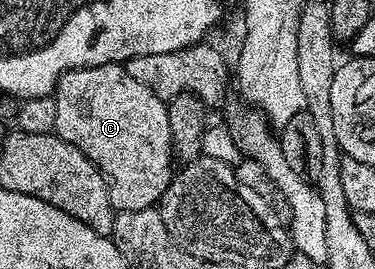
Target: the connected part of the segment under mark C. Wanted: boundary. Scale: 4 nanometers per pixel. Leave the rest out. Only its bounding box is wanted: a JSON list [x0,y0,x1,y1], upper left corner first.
[53,63,173,212]

